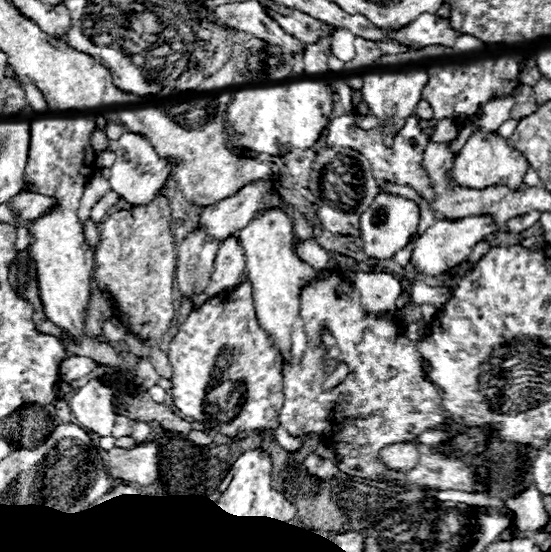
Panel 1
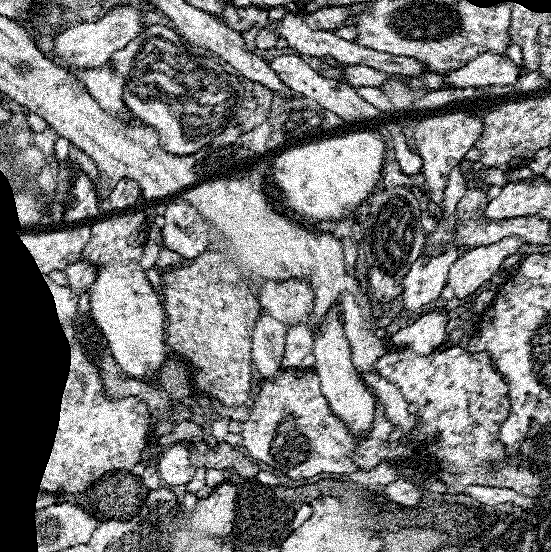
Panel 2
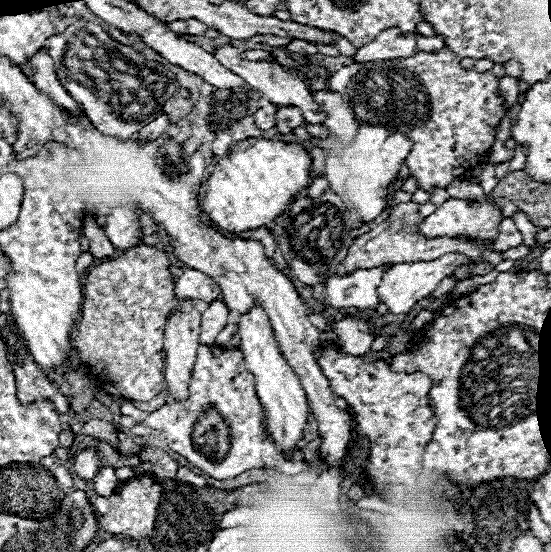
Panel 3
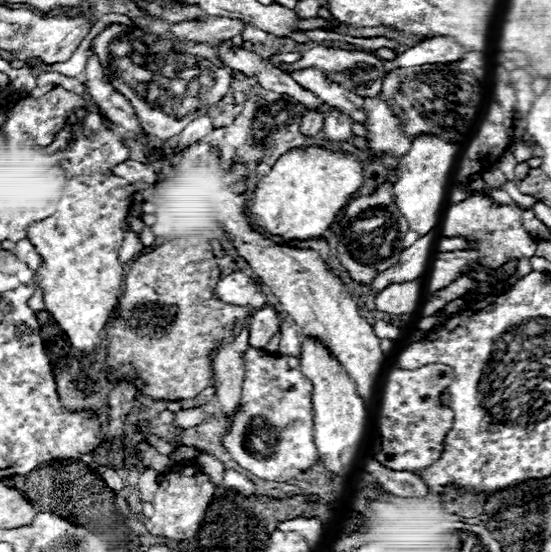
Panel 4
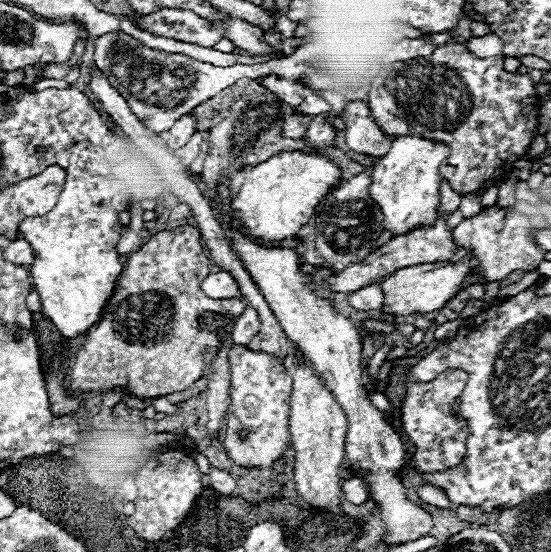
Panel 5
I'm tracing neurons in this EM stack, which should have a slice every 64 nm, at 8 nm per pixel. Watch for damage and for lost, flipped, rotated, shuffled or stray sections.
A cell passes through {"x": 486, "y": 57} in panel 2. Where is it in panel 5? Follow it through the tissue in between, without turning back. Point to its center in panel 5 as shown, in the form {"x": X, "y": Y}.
{"x": 408, "y": 48}

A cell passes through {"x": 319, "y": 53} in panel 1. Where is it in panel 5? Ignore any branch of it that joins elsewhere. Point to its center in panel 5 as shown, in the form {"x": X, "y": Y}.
{"x": 321, "y": 136}

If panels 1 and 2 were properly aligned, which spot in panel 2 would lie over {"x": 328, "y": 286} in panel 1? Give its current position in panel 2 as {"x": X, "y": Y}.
{"x": 381, "y": 352}

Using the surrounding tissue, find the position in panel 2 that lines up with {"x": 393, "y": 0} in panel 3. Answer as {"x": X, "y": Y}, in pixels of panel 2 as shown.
{"x": 486, "y": 26}

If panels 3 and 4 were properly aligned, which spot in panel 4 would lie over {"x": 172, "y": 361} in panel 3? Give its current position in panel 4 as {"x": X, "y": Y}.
{"x": 217, "y": 359}

